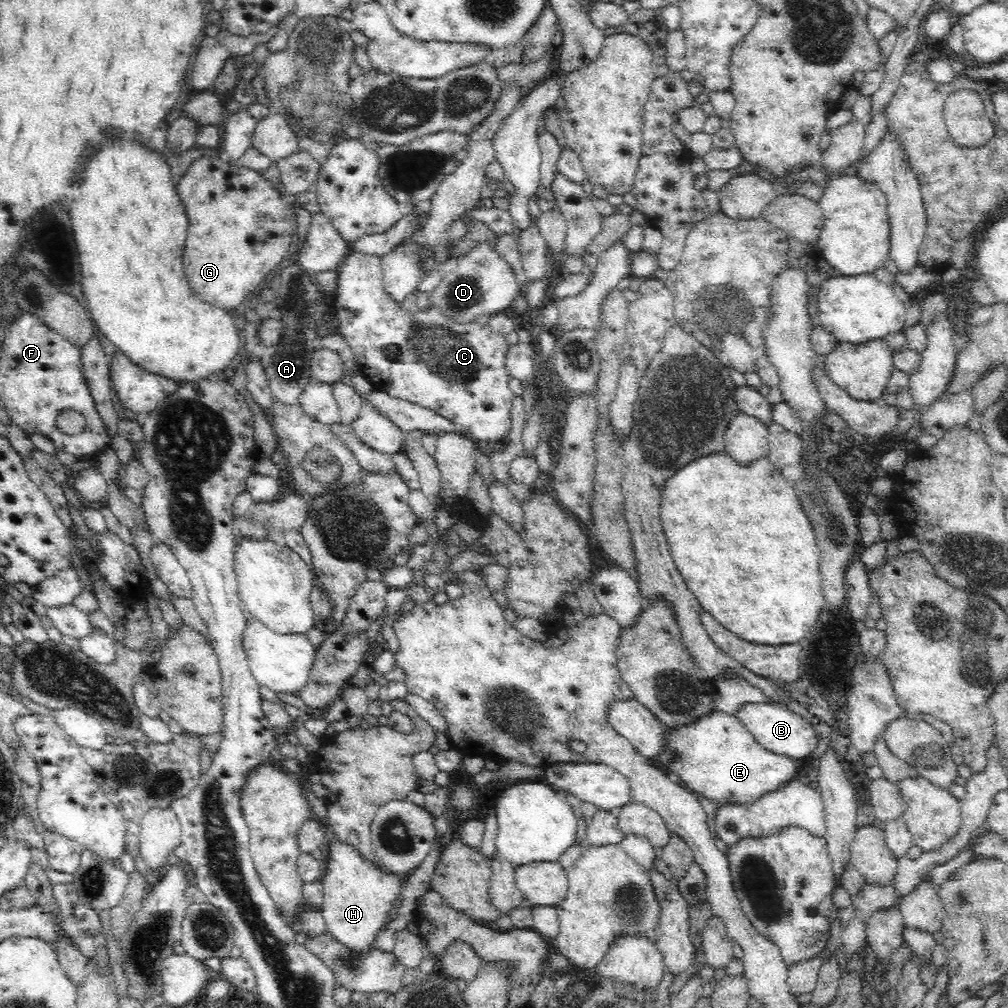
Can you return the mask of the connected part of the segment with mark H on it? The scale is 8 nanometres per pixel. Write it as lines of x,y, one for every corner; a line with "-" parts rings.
331,841
326,848
326,875
322,878
324,902
321,915
326,923
326,934
335,941
337,947
366,958
378,933
386,928
391,920
390,910
397,906
401,889
400,877
380,873
372,865
358,858
348,847

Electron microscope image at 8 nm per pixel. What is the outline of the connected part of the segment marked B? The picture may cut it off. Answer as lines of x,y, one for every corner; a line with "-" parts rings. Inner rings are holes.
756,703
742,705
735,714
741,720
746,730
749,730
757,742
769,752
780,754
803,762
812,754
817,754
818,734
816,728
810,724
811,721
798,716
792,710
778,703

